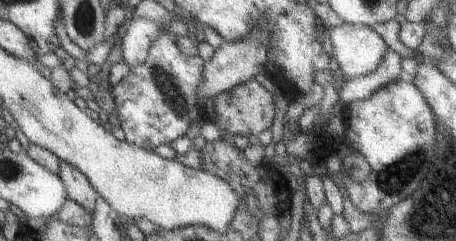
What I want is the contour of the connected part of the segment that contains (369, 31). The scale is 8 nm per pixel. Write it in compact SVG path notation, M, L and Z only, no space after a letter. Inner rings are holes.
M344 23L325 30L332 42L332 63L342 80L362 77L382 63L388 46L373 28Z

